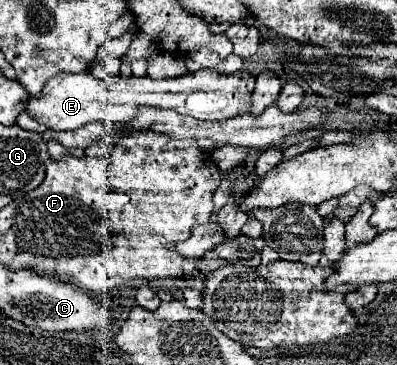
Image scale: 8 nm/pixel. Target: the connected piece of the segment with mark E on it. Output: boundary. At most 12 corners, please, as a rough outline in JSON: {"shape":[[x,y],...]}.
{"shape":[[198,70],[172,80],[60,72],[34,120],[54,132],[124,124],[140,108],[196,120],[248,112],[256,78]]}

